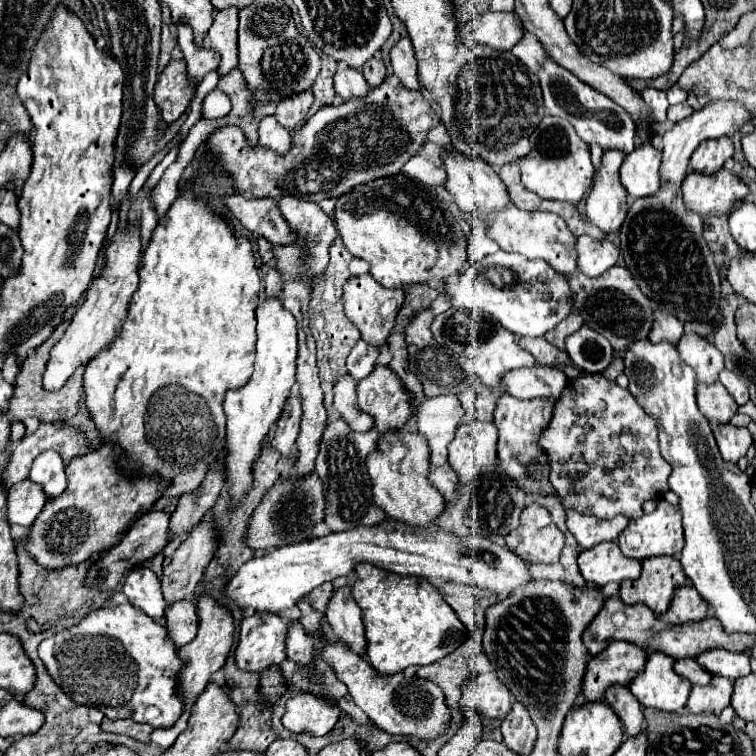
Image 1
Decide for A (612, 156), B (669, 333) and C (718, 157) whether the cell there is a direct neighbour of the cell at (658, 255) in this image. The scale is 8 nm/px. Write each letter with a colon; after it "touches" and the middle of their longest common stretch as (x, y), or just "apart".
A: touches (625, 217)
B: touches (670, 313)
C: touches (700, 143)

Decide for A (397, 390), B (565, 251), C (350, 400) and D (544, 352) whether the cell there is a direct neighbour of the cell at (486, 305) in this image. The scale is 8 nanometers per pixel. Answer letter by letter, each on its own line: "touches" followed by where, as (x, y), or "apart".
A: apart
B: touches (535, 259)
C: apart
D: touches (530, 336)

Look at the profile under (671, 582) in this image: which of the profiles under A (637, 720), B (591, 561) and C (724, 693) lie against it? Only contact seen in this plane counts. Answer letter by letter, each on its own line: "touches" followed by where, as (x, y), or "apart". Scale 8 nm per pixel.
A: apart
B: touches (632, 578)
C: apart

